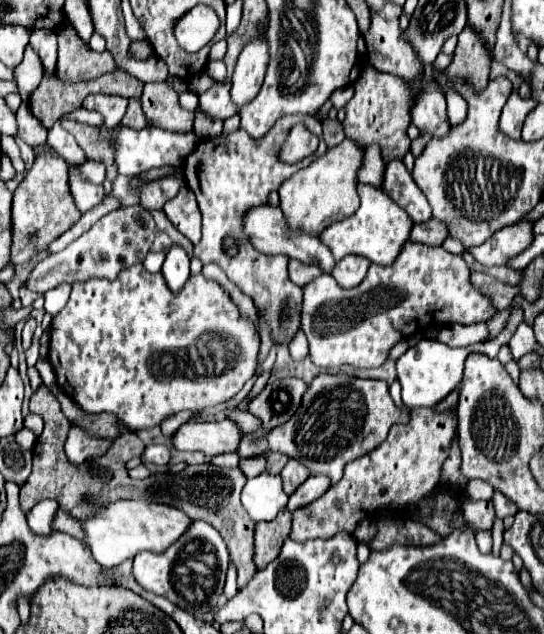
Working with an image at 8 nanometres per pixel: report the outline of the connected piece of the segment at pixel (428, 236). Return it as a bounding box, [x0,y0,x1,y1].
[410,218,448,246]

